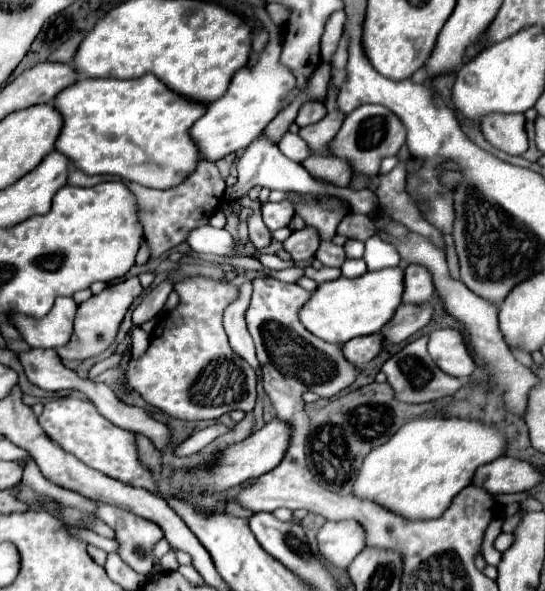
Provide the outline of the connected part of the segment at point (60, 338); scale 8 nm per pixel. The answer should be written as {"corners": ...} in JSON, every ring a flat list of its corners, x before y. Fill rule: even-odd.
{"corners":[[58,298,48,316,38,320,26,314,12,314,10,322,30,348,58,348,72,336,76,308,72,298]]}

